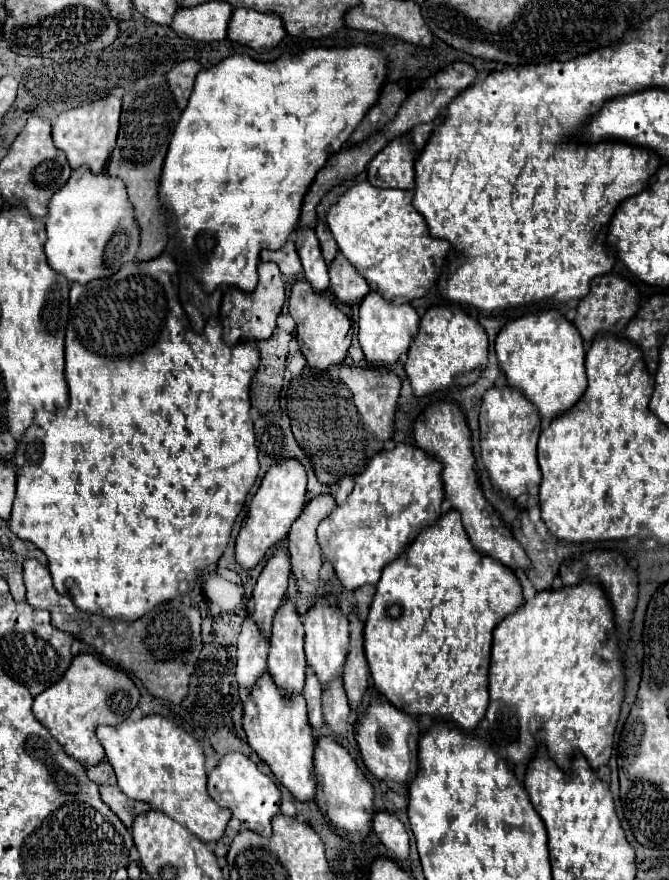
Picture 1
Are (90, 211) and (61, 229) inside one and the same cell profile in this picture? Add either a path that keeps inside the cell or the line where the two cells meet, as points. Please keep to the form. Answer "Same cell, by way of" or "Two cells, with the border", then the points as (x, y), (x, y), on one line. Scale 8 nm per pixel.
Same cell, by way of (75, 219)

